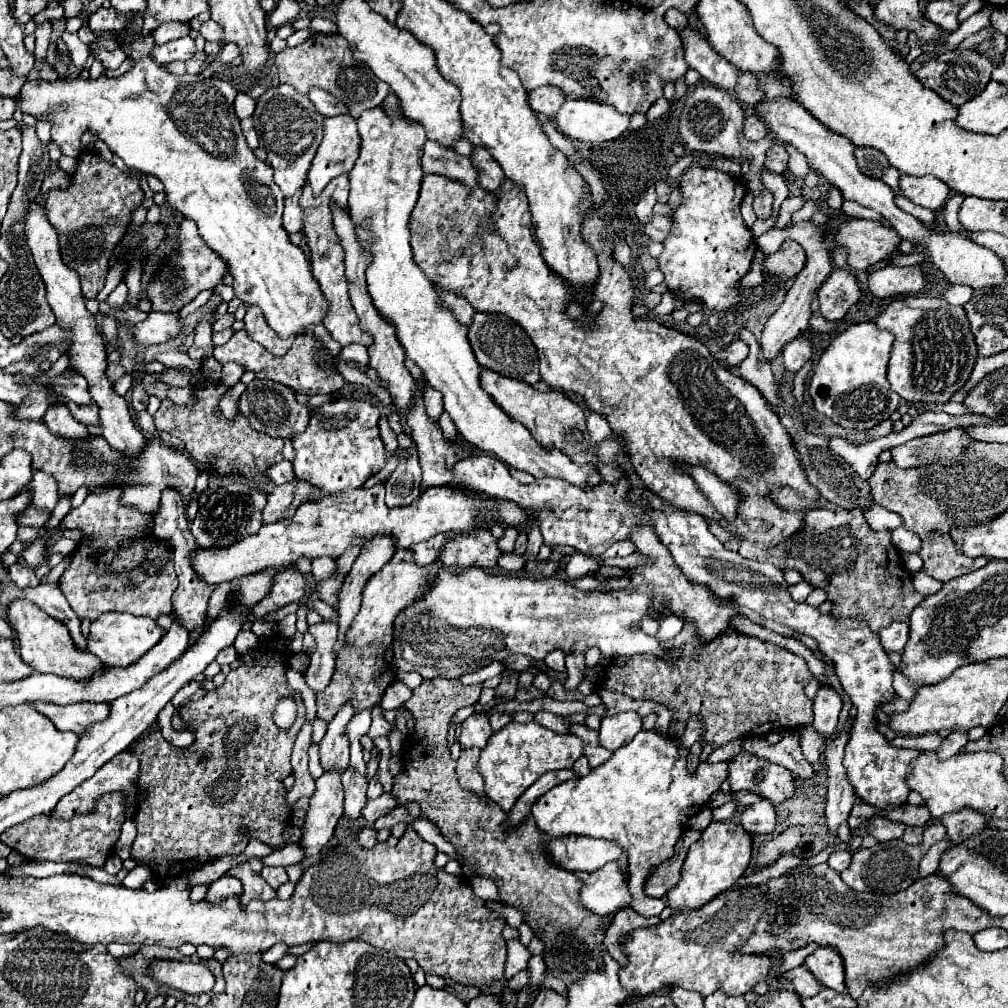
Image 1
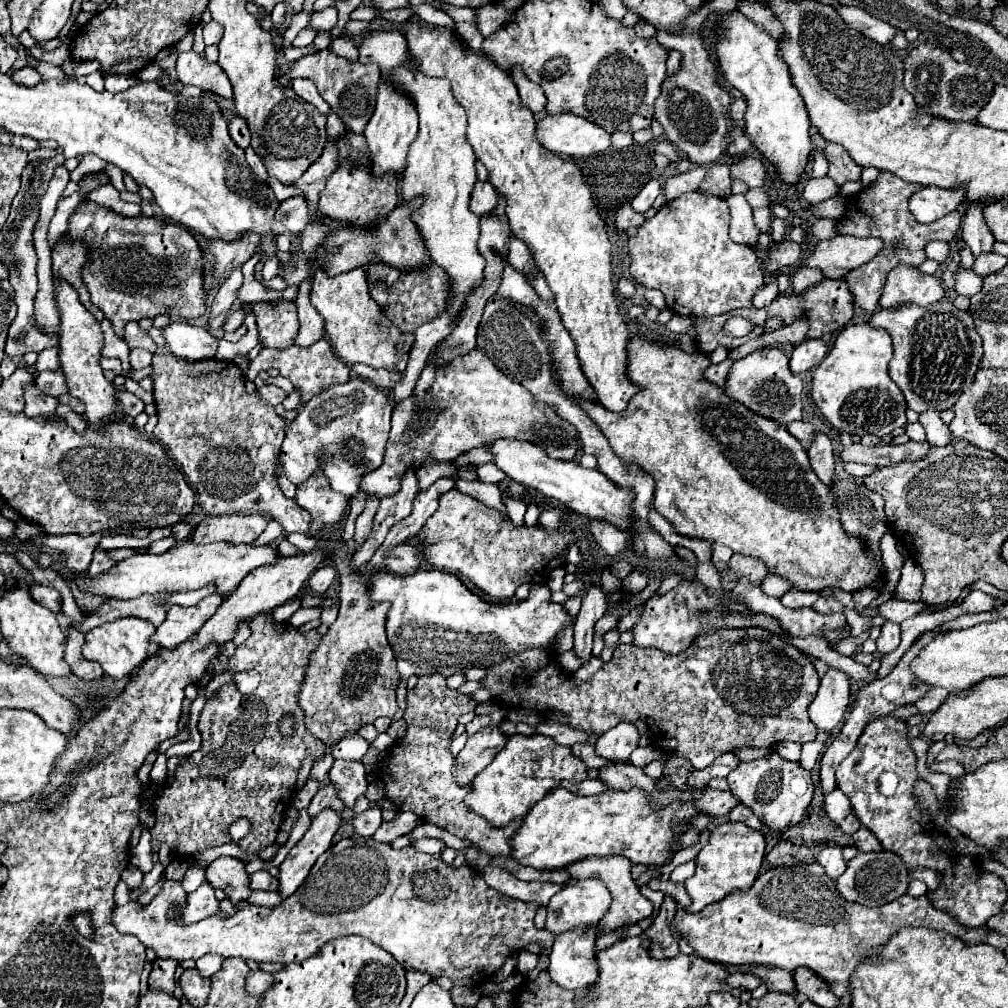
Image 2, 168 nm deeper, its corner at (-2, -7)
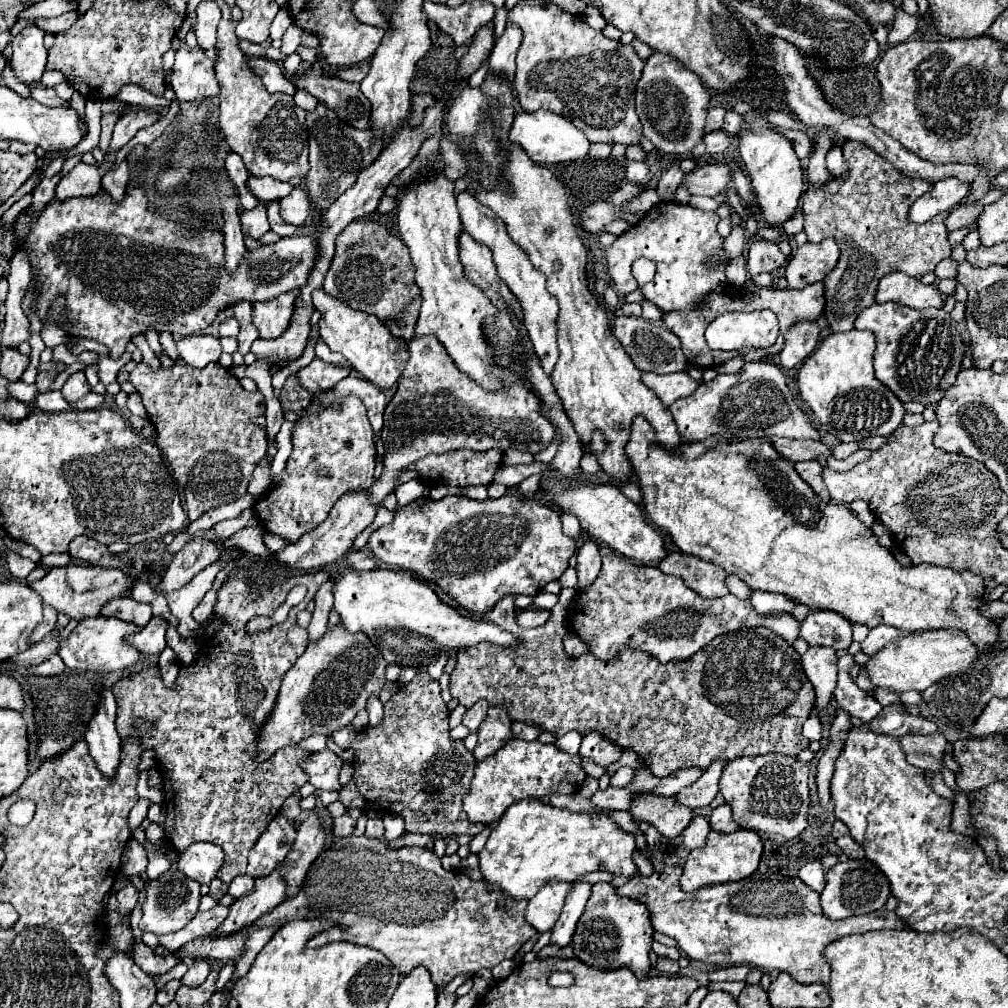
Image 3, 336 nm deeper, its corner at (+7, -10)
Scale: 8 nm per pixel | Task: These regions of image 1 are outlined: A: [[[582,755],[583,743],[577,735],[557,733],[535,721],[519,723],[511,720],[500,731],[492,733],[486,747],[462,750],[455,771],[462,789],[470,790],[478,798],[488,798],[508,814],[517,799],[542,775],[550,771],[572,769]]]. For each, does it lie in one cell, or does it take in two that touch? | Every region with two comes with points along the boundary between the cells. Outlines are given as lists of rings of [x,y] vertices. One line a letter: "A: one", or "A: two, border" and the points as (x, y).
A: two, border (481, 749), (476, 765), (484, 781), (482, 789), (486, 797)

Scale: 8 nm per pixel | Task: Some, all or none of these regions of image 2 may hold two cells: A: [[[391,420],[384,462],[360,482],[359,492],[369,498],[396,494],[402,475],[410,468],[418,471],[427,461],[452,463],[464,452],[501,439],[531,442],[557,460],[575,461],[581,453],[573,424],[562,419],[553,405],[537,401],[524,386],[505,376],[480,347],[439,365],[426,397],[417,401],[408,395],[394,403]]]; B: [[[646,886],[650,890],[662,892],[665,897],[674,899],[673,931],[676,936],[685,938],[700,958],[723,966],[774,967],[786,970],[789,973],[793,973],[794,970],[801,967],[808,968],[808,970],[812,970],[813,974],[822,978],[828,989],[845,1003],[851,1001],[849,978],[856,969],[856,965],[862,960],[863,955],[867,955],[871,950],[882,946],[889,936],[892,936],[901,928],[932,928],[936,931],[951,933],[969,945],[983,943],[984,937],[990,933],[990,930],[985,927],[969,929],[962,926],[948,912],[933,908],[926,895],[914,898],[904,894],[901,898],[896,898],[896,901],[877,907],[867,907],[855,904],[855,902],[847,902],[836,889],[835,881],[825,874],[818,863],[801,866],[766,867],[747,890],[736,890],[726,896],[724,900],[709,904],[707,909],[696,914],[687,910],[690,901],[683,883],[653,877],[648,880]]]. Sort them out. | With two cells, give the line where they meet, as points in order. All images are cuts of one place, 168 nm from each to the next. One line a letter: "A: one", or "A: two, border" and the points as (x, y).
A: one
B: one

